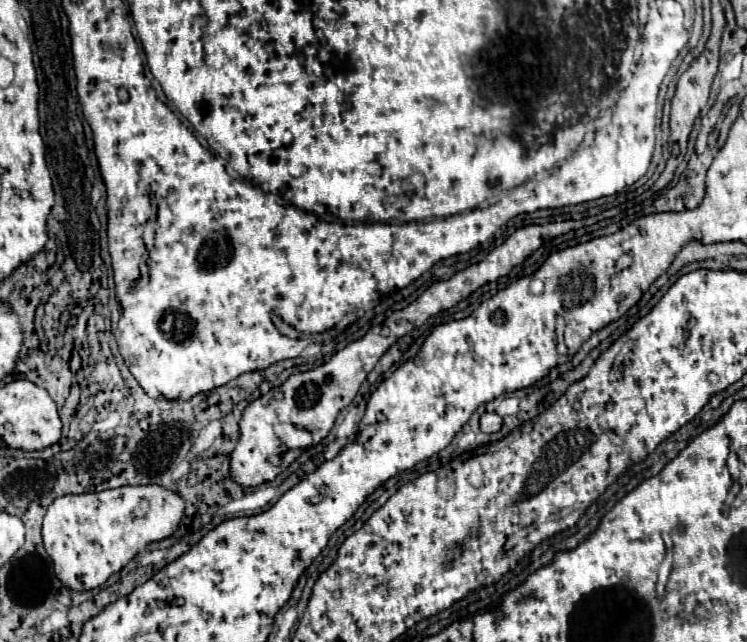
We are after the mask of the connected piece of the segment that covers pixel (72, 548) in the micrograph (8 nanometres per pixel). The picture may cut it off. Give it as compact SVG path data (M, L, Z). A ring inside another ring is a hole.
M124 485L100 493L62 495L52 501L48 513L44 515L44 525L42 525L44 549L52 557L56 577L68 589L88 591L106 583L112 573L118 573L122 567L126 567L126 563L132 561L146 545L170 537L178 529L184 517L184 509L186 509L184 499L178 493L168 491L160 485Z

